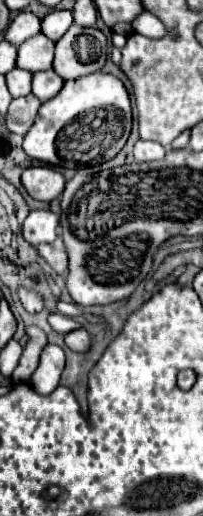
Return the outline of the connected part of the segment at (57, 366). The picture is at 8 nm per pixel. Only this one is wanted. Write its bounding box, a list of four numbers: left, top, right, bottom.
[30,345,66,395]

